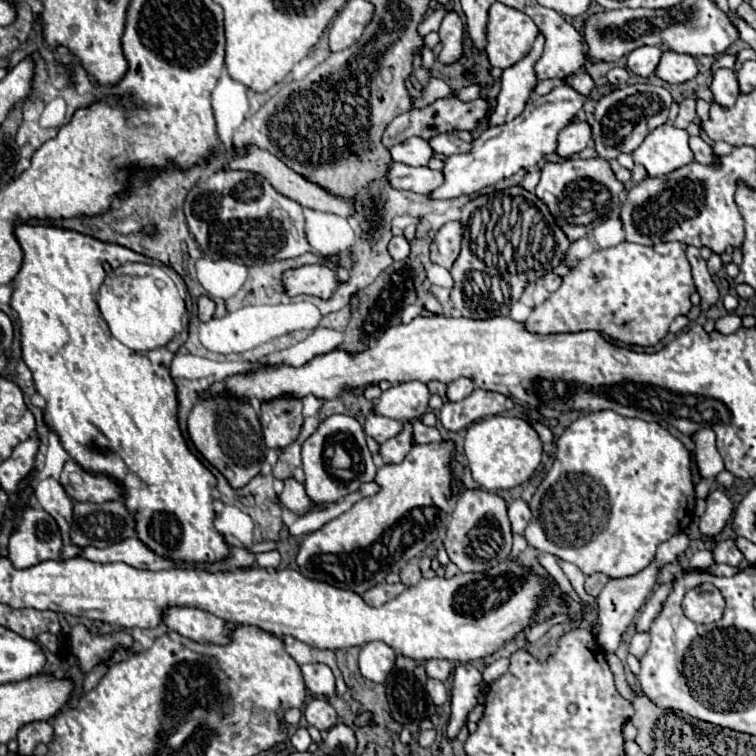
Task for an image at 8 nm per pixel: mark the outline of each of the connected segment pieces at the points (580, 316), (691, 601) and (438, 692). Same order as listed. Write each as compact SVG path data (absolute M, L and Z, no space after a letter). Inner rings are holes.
M620 242L614 248L596 250L588 258L580 260L570 272L562 278L562 284L552 292L540 306L536 306L530 318L524 322L524 328L534 334L560 334L560 332L584 332L596 330L608 334L612 340L626 346L650 348L668 334L668 326L676 316L688 314L692 308L690 294L696 292L690 262L686 260L686 244L666 242L658 246L640 246L630 242Z
M702 584L684 596L682 608L690 620L706 624L722 618L724 600L718 588L714 588L714 584Z
M428 680L428 694L436 706L442 706L448 700L448 692L440 680Z

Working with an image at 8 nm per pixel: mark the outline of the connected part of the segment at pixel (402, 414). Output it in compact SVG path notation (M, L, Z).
M402 382L382 392L374 404L374 412L396 420L412 420L428 412L428 400L430 392L424 382Z

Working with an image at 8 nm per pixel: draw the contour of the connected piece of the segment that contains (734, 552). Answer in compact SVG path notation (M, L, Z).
M726 540L726 542L718 542L712 550L714 562L716 564L730 564L730 566L738 566L740 560L744 558L742 552L736 548L734 540Z

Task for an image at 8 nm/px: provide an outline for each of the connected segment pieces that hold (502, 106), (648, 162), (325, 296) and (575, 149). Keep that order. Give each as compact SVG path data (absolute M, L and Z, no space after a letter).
M538 34L530 54L522 58L518 64L504 70L498 102L486 118L488 126L498 126L504 124L504 120L514 120L524 110L528 98L532 96L532 88L538 82L534 76L534 62L540 58L542 48L544 48L544 36Z
M658 126L646 136L640 148L632 152L636 164L642 164L648 176L666 176L694 160L688 146L688 132L674 126Z
M306 264L284 270L282 286L288 296L308 294L322 300L330 300L338 288L338 276L332 268L324 264Z
M572 122L558 134L556 154L560 158L580 157L579 153L587 147L592 147L591 127L586 122Z

